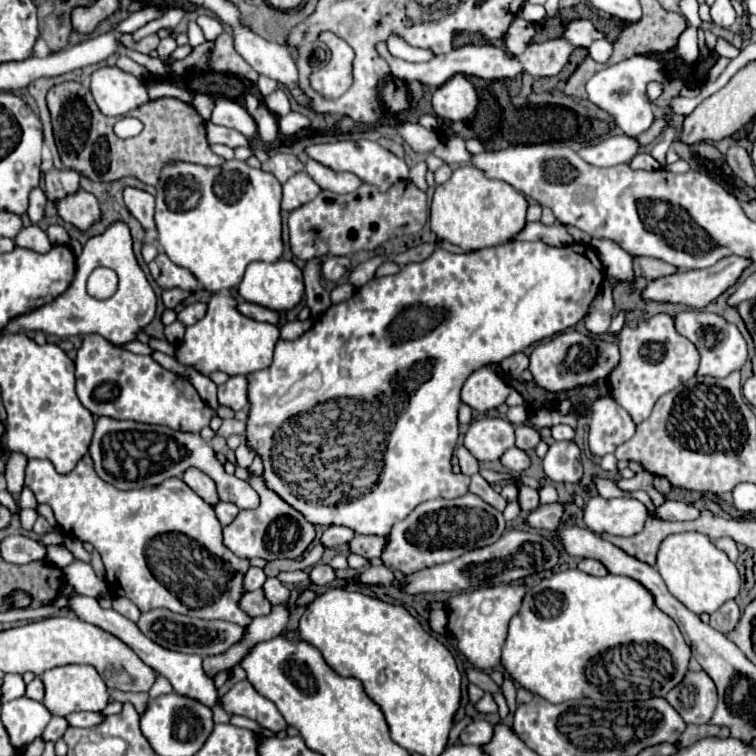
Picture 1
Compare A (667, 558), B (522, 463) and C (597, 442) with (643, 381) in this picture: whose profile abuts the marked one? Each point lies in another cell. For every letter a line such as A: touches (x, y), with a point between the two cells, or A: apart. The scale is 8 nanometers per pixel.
A: apart
B: apart
C: touches (623, 408)

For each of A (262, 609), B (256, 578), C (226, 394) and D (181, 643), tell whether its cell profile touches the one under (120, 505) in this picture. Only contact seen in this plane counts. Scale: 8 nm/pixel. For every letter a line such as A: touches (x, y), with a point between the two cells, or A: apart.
A: touches (242, 608)
B: touches (244, 578)
C: apart
D: touches (205, 619)

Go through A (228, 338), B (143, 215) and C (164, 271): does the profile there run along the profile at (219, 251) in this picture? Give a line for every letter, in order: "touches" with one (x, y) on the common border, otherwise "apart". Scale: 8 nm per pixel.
A: touches (223, 291)
B: touches (153, 214)
C: touches (182, 266)

